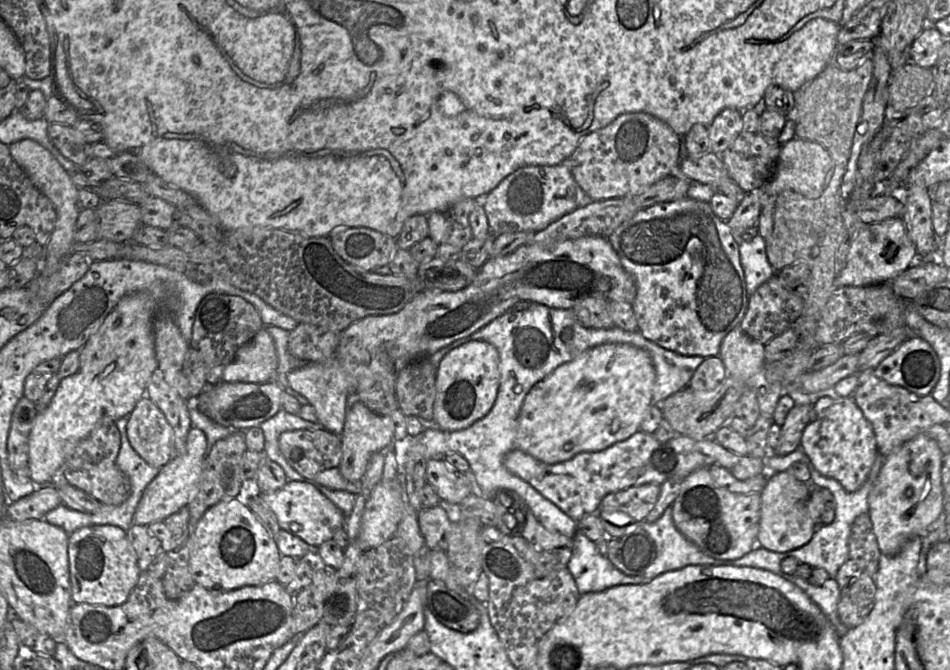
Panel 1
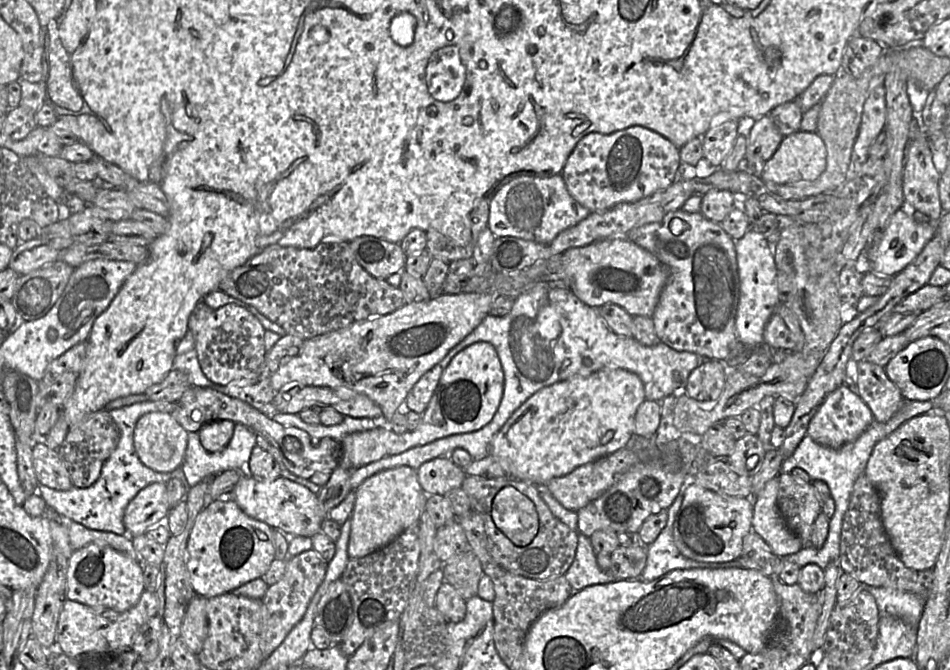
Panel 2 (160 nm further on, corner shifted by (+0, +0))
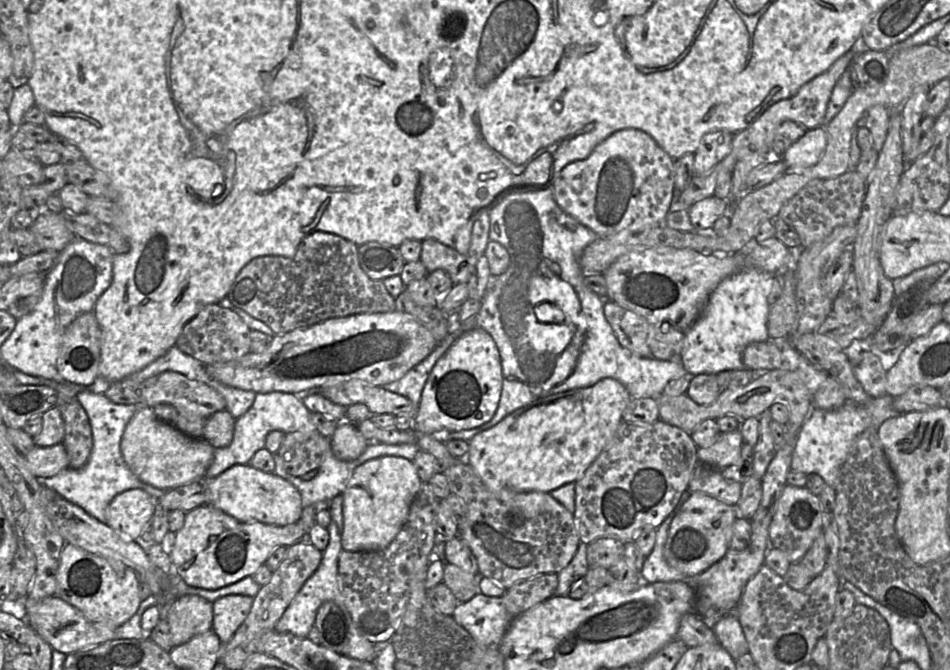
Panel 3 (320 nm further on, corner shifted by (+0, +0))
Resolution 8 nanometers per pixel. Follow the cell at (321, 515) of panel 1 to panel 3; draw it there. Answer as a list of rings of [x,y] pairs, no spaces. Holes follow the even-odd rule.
[[[236,464],[217,477],[203,481],[207,504],[240,522],[260,522],[274,526],[293,524],[300,518],[303,506],[299,491],[289,482],[265,473],[249,464]]]

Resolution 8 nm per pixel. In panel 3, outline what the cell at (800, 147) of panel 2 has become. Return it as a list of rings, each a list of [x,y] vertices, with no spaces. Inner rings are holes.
[[[823,126],[806,130],[781,156],[788,170],[815,165],[824,154],[827,145],[826,128]]]

